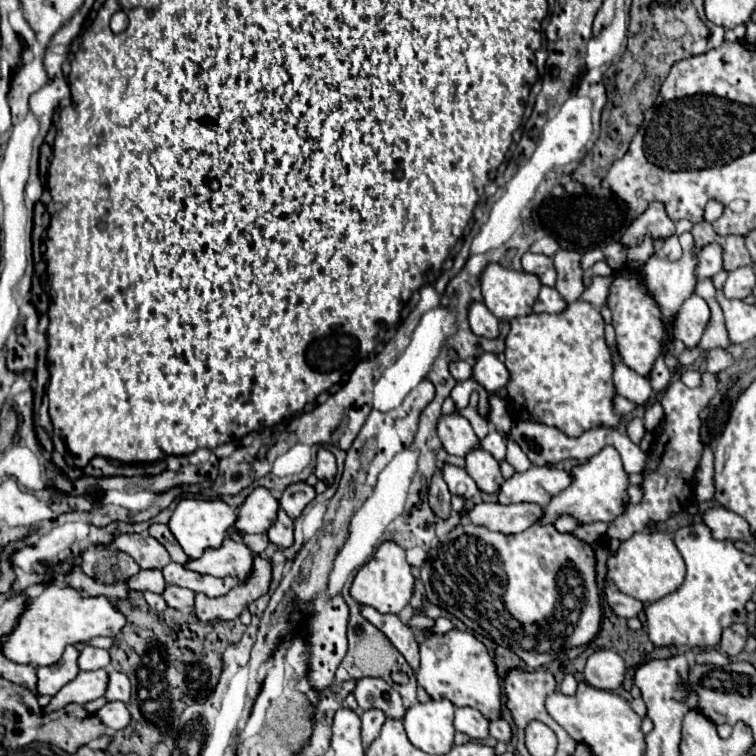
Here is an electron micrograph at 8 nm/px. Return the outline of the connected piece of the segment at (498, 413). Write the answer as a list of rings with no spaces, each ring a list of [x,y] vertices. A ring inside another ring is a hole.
[[[496,394],[490,396],[490,424],[502,434],[506,434],[512,424],[512,416],[510,416],[506,400],[502,400],[502,398],[498,400]]]

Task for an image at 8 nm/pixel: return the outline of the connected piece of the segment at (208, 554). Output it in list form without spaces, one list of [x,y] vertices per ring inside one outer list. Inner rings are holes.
[[[226,538],[220,548],[206,548],[204,554],[196,560],[184,564],[184,568],[210,574],[210,576],[234,576],[238,580],[246,580],[252,570],[252,554],[246,544],[236,544],[234,540]]]

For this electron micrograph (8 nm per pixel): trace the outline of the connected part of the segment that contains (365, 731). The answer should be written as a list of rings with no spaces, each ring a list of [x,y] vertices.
[[[372,708],[372,710],[362,712],[360,720],[362,720],[362,744],[368,748],[378,738],[378,734],[382,730],[382,724],[386,720],[386,714],[382,710]]]

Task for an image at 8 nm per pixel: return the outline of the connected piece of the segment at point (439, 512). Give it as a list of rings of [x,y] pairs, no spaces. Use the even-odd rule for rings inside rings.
[[[436,470],[436,474],[432,476],[430,492],[428,492],[428,502],[430,502],[430,508],[434,510],[436,516],[446,518],[450,514],[450,490],[448,490],[440,470]]]

